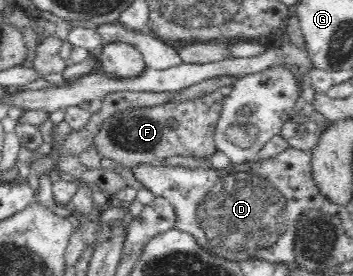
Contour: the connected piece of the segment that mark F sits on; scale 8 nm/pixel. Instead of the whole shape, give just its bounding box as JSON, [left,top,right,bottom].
[93,90,225,170]

